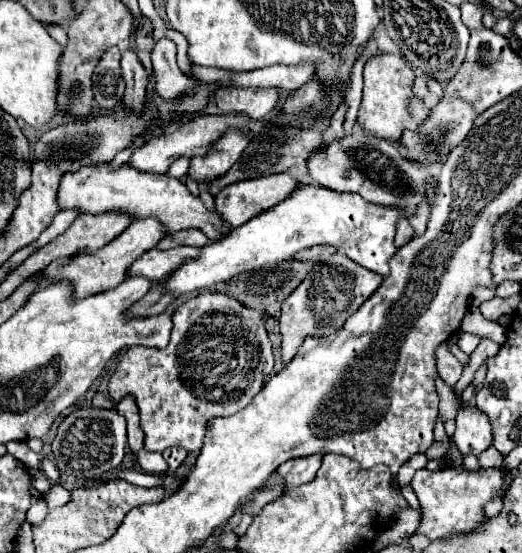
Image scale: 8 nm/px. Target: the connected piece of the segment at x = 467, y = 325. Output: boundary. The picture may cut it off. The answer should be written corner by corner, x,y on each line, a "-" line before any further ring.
471,306
469,312
467,312
467,316
463,318
461,330
477,334
479,338
491,338
493,342
499,342
499,344
505,342
505,328
499,326
497,322
493,322
493,320
483,318
481,312
479,312
479,308
475,308
475,306

